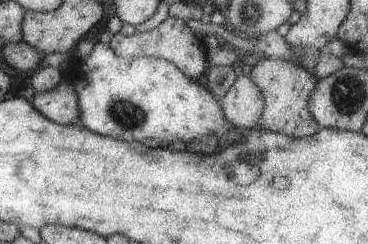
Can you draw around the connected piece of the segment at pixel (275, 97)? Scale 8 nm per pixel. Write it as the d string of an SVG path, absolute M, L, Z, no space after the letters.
M263 57L251 67L250 77L264 98L264 107L256 124L259 128L299 138L315 134L319 126L307 106L307 97L317 82L311 71L298 67L291 61Z

